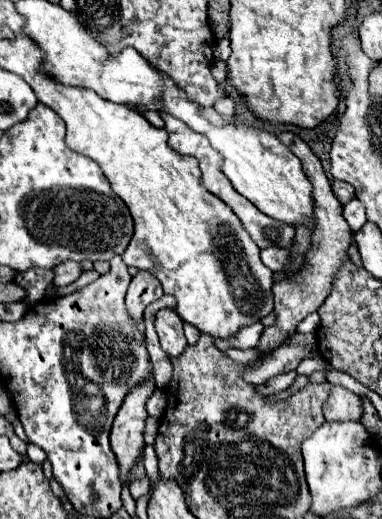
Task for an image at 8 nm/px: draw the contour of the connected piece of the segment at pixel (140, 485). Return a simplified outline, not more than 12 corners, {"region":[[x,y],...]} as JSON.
{"region":[[148,478],[130,484],[132,498],[138,500],[150,490]]}

